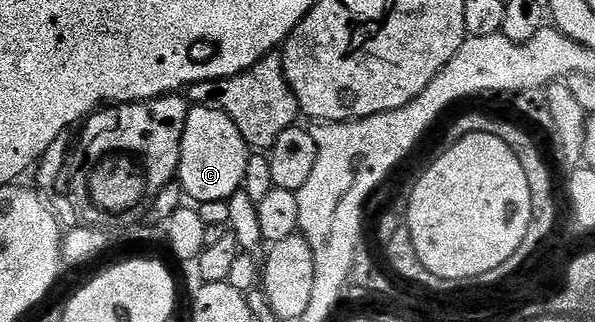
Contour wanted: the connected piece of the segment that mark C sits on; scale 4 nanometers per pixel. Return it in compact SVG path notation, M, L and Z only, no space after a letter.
M193 104L188 111L186 127L180 144L180 168L178 170L178 184L185 198L193 197L196 201L227 202L229 197L241 192L246 175L246 163L250 156L248 140L238 131L234 119L215 104Z

